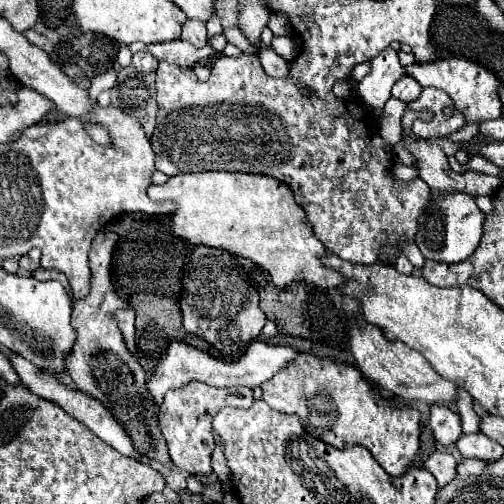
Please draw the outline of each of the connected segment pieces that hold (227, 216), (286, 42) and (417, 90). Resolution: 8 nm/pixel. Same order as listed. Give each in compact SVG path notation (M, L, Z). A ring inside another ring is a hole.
M202 171L202 173L184 173L170 177L164 185L150 185L148 195L156 201L174 201L178 211L172 215L172 233L190 241L202 243L208 247L220 247L240 257L250 259L272 275L276 287L286 287L292 281L308 281L322 289L340 289L346 279L334 269L326 269L322 257L328 249L316 239L312 223L306 217L306 211L296 203L292 189L274 177L256 175L256 173L228 173L228 171Z
M274 37L270 47L272 47L280 57L284 57L286 61L290 61L290 59L294 57L294 47L292 47L290 37Z
M404 75L400 81L396 81L396 85L392 87L392 97L404 101L404 103L410 103L410 101L416 101L422 93L422 87L420 83L410 77L410 75Z

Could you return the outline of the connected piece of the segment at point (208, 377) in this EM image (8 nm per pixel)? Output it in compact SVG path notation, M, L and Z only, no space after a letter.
M172 341L168 347L168 355L160 357L154 371L148 373L146 379L146 391L150 395L150 401L156 409L160 409L166 391L170 389L182 389L190 381L202 381L214 387L230 387L230 385L244 385L244 387L256 387L268 381L272 375L276 375L292 357L296 357L296 351L292 347L280 347L280 345L268 345L264 341L252 341L246 349L246 353L238 361L222 361L214 355L196 349L184 341Z

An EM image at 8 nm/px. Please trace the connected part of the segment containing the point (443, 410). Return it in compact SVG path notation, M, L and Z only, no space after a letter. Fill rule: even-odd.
M432 405L430 407L430 429L438 443L454 445L462 435L460 415L446 405Z

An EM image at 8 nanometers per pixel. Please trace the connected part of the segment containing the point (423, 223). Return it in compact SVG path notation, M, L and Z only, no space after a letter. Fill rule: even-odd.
M440 193L438 197L432 197L420 213L418 219L418 229L416 229L416 245L422 251L426 259L442 261L442 263L460 263L468 259L474 249L478 247L482 239L482 225L486 217L478 209L476 199L468 197L468 193Z

